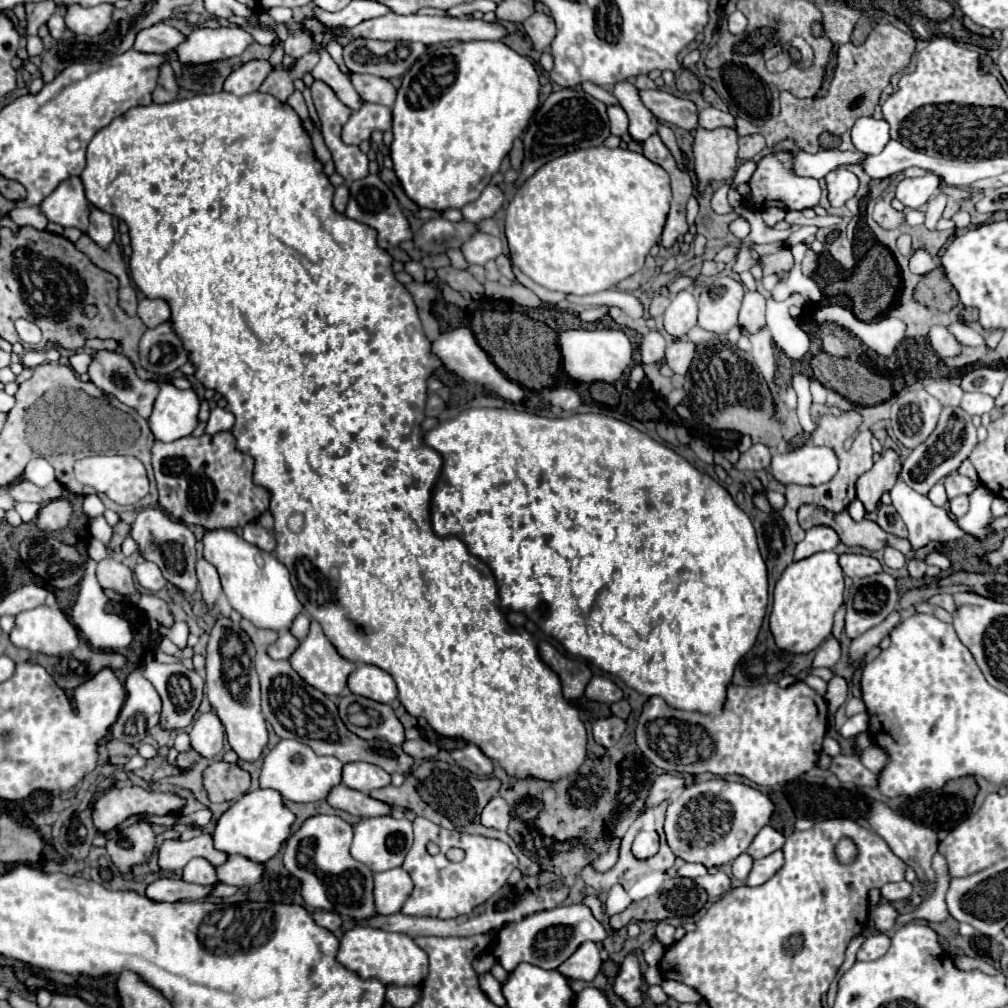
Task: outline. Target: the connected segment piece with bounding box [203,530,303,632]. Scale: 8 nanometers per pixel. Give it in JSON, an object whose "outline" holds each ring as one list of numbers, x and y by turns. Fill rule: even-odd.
{"outline":[[209,530,203,538,203,556,217,568,219,576,221,576,221,584,223,584,223,592,229,600,229,604,249,622,253,622,253,626,257,628,269,628,269,630,289,630,295,616,303,610,301,602,295,596,293,584,289,580,289,570,269,552,263,552,259,548,253,548,251,544,245,544,245,540,241,540,233,530]]}

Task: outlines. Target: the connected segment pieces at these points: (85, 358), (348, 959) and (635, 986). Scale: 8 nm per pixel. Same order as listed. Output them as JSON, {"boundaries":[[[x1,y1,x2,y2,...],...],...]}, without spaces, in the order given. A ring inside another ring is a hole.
{"boundaries":[[[77,352,77,354,73,354,71,358,69,358,69,362,71,362,71,368,77,372,77,374,83,374,83,372,87,372,87,368,89,368,89,364,91,364,91,360,93,360,93,356,89,354,89,352]],[[353,926,341,938,337,960,359,978,375,978,383,984,395,986,419,986,427,976,427,954,413,942,413,938,397,932,383,932,377,928]],[[629,954,621,964,621,970,613,984,613,992,621,996,629,1006,639,1006,643,998,643,992,639,990,641,986,643,986,643,976,641,976,639,960,635,954]]]}

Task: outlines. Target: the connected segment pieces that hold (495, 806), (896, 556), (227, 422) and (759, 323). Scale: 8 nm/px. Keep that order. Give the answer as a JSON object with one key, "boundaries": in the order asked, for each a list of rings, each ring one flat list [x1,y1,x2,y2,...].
{"boundaries":[[[493,796,481,812,481,824,495,830,507,830,509,820,511,820,509,806,501,796]],[[885,548,885,554,883,554,883,562,889,566,889,568,903,568,905,566,905,556,895,550,895,548]],[[211,408,211,416,207,420,205,426,205,434,217,434,217,432,225,432,233,426,235,416,231,412,225,412,223,408]],[[745,292,739,312,739,324,747,334,757,334,767,326,765,322,765,298,761,292]]]}

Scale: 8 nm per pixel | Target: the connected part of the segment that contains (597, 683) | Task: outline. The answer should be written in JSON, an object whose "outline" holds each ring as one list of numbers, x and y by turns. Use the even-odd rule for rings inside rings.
{"outline":[[593,676,591,678,591,682,587,684,587,690,585,690,585,696,589,700,605,702,605,704,615,704,623,698,619,686,615,682,611,682,609,678,603,678,603,676]]}

